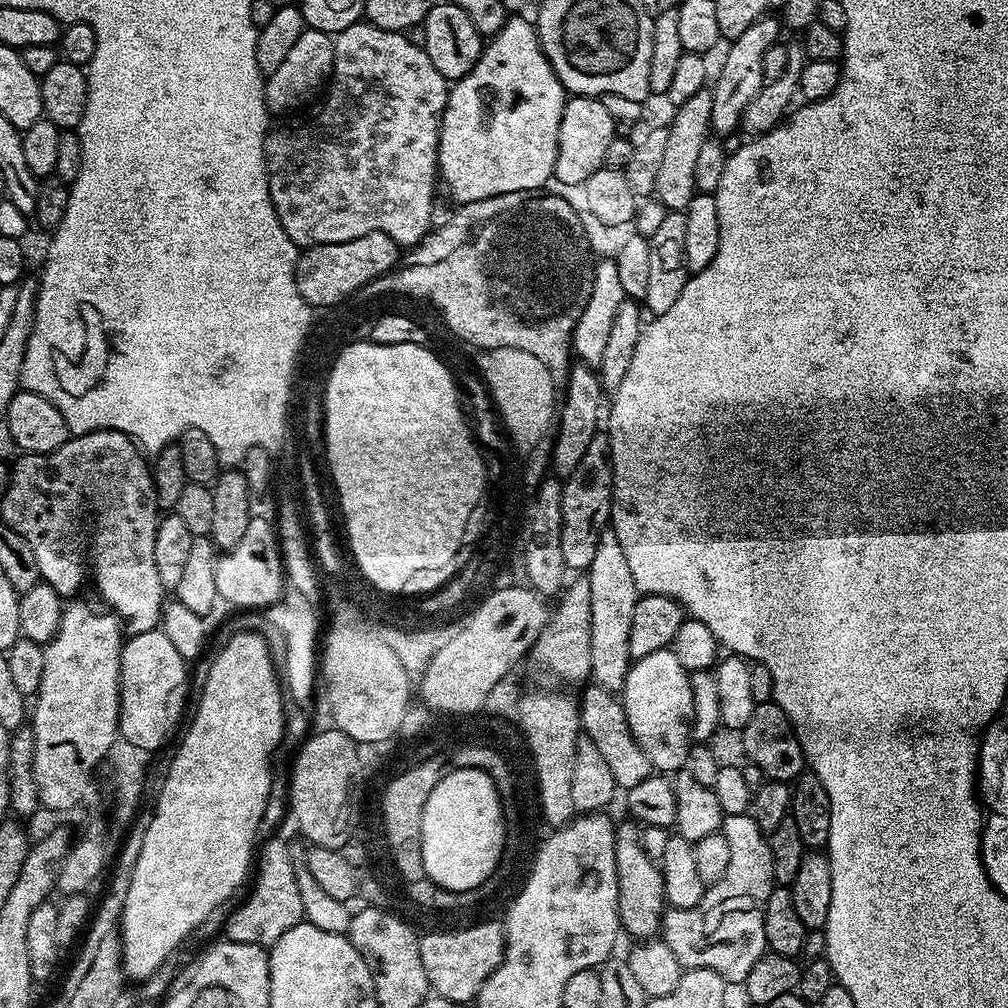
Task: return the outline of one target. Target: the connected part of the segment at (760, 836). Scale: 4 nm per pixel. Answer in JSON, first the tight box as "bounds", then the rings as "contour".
{"bounds":[662,814,776,985],"contour":[[[751,814],[725,816],[722,829],[730,842],[730,862],[718,882],[705,887],[698,906],[664,909],[662,939],[674,950],[681,969],[714,970],[729,985],[743,985],[754,962],[768,951],[764,911],[776,884],[768,836]]]}

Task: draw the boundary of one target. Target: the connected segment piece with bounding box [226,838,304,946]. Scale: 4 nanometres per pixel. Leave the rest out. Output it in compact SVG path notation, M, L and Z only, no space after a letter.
M268 838L263 841L264 849L259 849L258 864L260 860L260 869L255 869L254 880L256 876L256 885L252 888L252 893L248 896L248 901L233 914L228 920L227 939L243 944L258 944L261 946L271 946L276 943L286 930L290 930L294 925L304 920L304 911L302 910L302 894L298 890L298 878L294 878L294 862L292 861L292 848L284 840L277 838Z

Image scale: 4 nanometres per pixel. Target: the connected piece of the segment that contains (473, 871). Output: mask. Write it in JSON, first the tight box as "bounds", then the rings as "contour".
{"bounds":[420,768,504,891],"contour":[[[452,768],[445,772],[442,782],[438,782],[430,798],[426,798],[426,810],[422,810],[420,862],[423,875],[448,891],[469,891],[491,878],[499,866],[504,848],[504,814],[495,779],[480,768]]]}

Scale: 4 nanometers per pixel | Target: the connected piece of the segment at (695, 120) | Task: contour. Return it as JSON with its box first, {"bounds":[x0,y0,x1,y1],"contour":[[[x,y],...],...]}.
{"bounds":[655,87,712,210],"contour":[[[704,87],[694,94],[694,98],[686,98],[672,116],[672,124],[667,125],[666,151],[662,158],[662,167],[658,170],[655,199],[669,210],[684,210],[688,203],[698,196],[694,182],[694,162],[702,151],[704,143],[710,139],[712,127],[712,88]]]}

